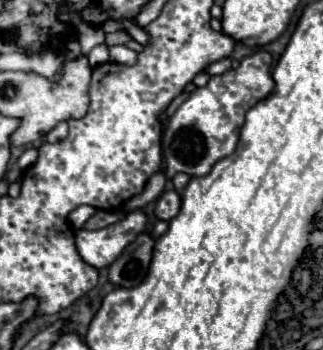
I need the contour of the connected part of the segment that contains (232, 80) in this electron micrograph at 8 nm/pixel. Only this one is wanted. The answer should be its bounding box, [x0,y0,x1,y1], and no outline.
[162,52,274,178]

